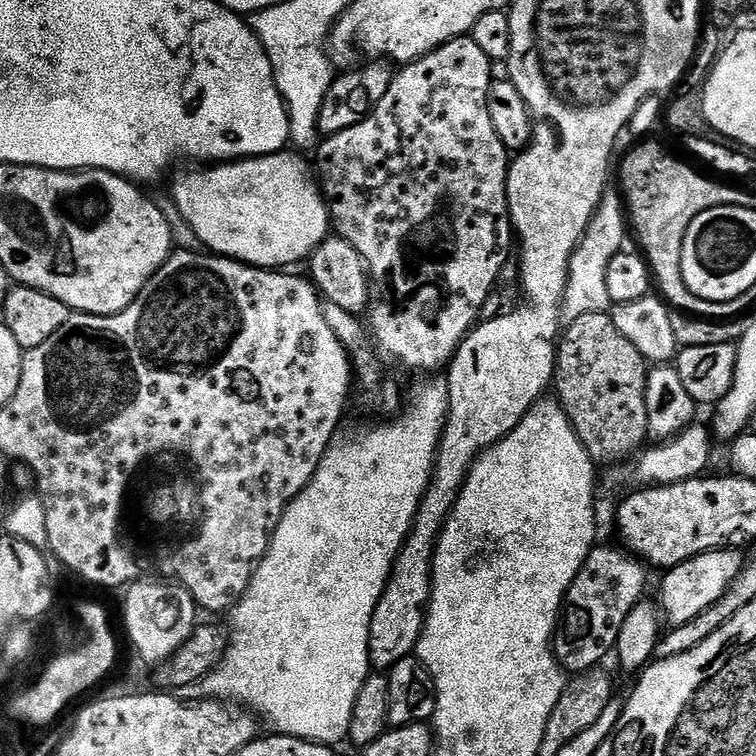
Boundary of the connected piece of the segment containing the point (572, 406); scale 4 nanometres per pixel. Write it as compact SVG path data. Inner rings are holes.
M608 312L582 314L578 322L563 329L556 350L556 375L554 392L558 403L572 423L572 429L584 443L584 448L597 465L603 466L611 460L620 460L639 453L649 443L648 415L646 414L646 382L650 365L638 354L638 349L614 326Z

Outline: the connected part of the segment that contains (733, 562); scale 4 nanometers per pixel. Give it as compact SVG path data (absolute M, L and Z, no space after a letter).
M717 548L715 552L703 552L678 566L667 569L663 573L664 581L660 584L660 600L658 607L665 621L675 626L690 622L690 618L698 618L711 604L718 602L722 594L734 582L741 569L744 568L746 556L735 548Z

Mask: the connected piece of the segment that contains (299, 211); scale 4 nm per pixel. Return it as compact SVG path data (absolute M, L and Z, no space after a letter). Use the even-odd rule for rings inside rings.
M285 150L283 152L277 152L274 156L253 156L251 158L245 158L243 160L237 160L235 162L220 162L217 163L215 166L209 167L212 168L209 170L208 173L205 174L202 169L203 167L200 166L192 166L192 169L189 170L189 172L180 172L176 176L176 181L172 184L172 200L174 203L176 203L176 208L178 211L180 211L180 216L182 219L185 220L186 223L189 224L190 227L192 227L192 232L194 235L197 236L198 239L201 240L203 247L207 249L207 251L213 253L213 254L219 254L221 256L231 256L233 260L241 261L245 264L251 264L254 268L267 268L269 270L284 270L287 269L289 266L288 264L296 264L301 260L301 262L307 261L309 259L310 254L315 250L320 243L322 243L324 240L328 239L330 235L330 217L328 214L328 205L326 203L326 197L322 191L321 185L318 183L317 177L314 175L313 169L310 167L308 169L308 164L306 161L303 160L300 156L291 156L291 151Z

